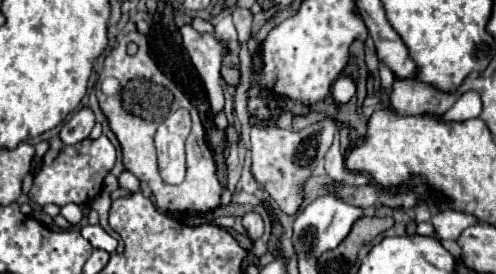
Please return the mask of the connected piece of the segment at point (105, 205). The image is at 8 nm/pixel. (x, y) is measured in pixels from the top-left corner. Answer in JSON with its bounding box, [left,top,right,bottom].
[93,192,124,253]

